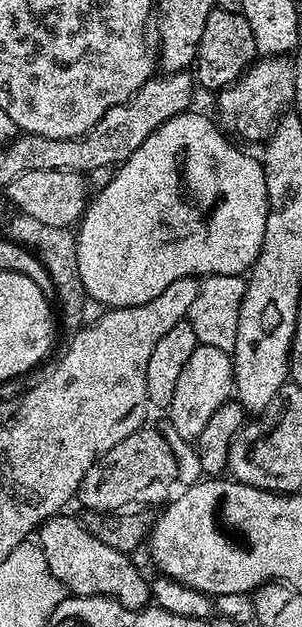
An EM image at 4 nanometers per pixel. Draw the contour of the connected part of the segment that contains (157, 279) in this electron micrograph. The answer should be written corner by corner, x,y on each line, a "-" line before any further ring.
195,110
180,112
178,115
162,122
162,126
154,129
153,133
142,142
138,150
134,150
115,169
116,176
112,176
107,181
111,188
148,188
148,212
144,212
144,224
148,224
148,297
154,298
161,294
172,282
186,277
203,278
218,274
230,274
238,276
247,273
256,260
260,252
260,247
266,234
266,218
268,217
268,195
266,194
266,178
264,177
264,166
259,159
247,156
240,148
228,144
228,140
216,129
217,121
211,120
208,116
203,116

